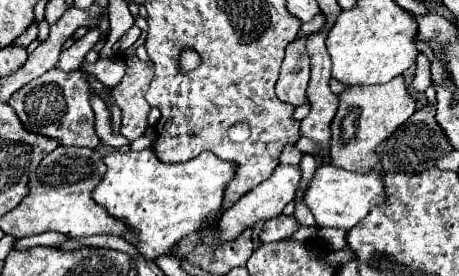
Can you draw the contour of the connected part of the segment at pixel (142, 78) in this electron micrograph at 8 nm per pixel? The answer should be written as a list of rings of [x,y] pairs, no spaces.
[[[127,51],[117,53],[117,57],[125,63],[125,75],[111,93],[123,117],[121,135],[129,141],[135,141],[147,129],[147,115],[151,111],[151,105],[145,101],[145,93],[153,81],[153,63],[141,61],[135,55],[129,57]]]

